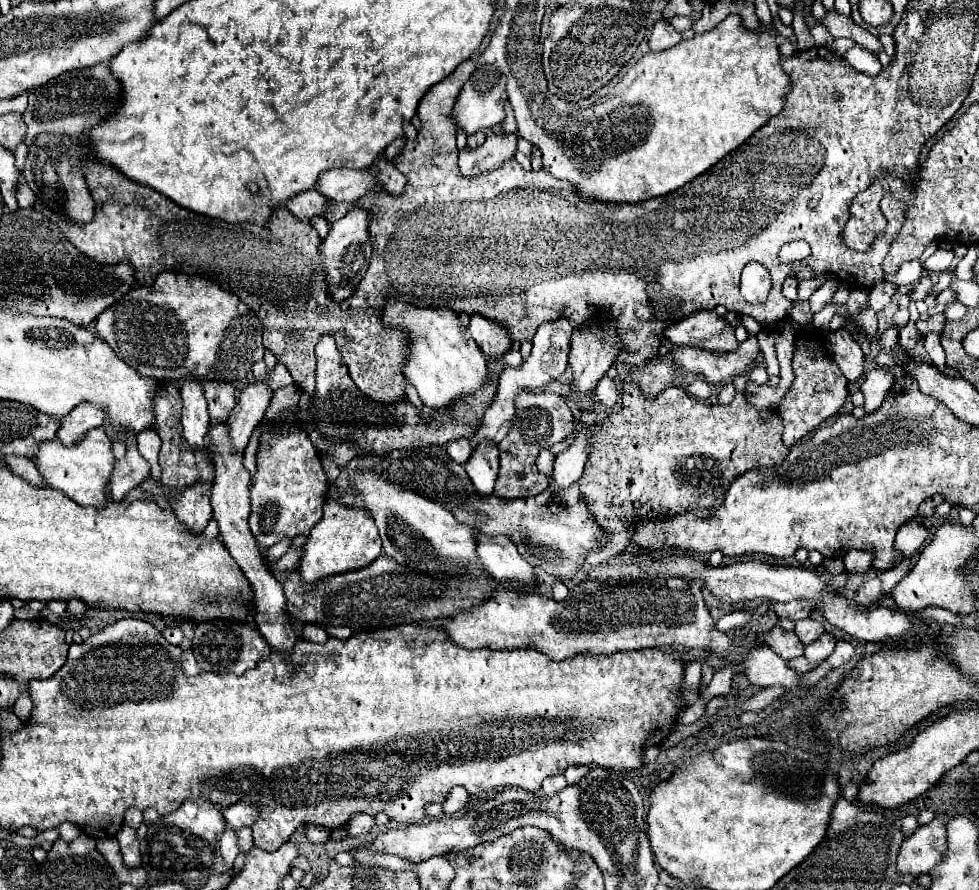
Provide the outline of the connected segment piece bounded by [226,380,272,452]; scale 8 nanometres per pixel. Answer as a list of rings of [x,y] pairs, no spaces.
[[[260,380],[242,390],[242,394],[240,394],[240,398],[238,398],[232,414],[228,416],[228,422],[226,422],[226,426],[230,428],[228,436],[234,446],[234,452],[244,452],[252,430],[264,418],[264,412],[270,404],[270,398],[272,398],[272,390]]]

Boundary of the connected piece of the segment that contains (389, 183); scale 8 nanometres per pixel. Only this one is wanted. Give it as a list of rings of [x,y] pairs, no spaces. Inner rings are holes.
[[[378,158],[374,162],[374,168],[380,170],[380,182],[384,184],[384,188],[390,192],[390,194],[402,194],[404,192],[404,186],[406,186],[406,178],[402,176],[402,172],[398,172],[394,168],[394,164],[386,158]]]

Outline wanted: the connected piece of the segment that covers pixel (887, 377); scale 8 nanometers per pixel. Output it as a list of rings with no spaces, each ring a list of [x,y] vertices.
[[[874,368],[872,372],[868,372],[866,380],[864,380],[862,388],[860,388],[862,394],[864,394],[864,400],[866,400],[864,408],[868,412],[878,410],[892,386],[894,386],[894,374],[892,374],[892,370]]]

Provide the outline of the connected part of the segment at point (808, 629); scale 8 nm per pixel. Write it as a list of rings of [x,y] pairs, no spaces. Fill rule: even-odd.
[[[811,618],[797,621],[794,631],[804,646],[816,642],[822,636],[822,632],[825,632],[822,624]]]

